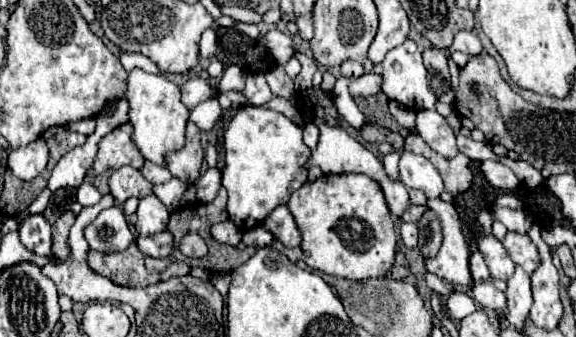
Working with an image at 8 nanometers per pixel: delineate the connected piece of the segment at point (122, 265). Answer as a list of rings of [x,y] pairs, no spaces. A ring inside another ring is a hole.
[[[131,244],[123,252],[115,254],[101,254],[95,250],[89,250],[89,266],[101,274],[107,276],[111,282],[119,286],[149,286],[157,284],[161,280],[167,280],[171,276],[185,276],[189,274],[189,266],[185,262],[171,262],[167,270],[153,274],[145,268],[143,254],[139,252],[137,244]]]

